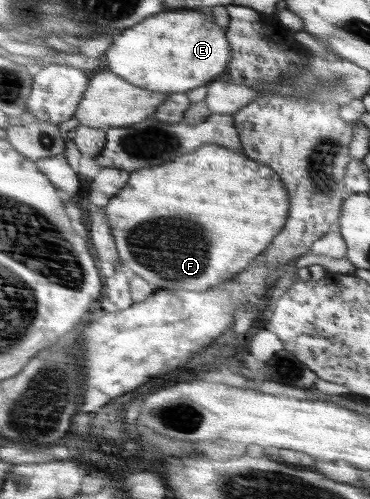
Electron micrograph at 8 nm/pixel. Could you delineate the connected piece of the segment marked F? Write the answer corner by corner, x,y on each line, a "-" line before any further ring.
208,144
208,147
202,148
190,153
182,155
180,159
174,159
172,163
154,167
154,169
141,169
134,171
129,175
127,186
120,193
112,196
105,207
106,217
110,223
111,234
115,239
117,253
120,253
120,259
124,265
128,265
136,275
140,275
142,279
146,279
148,283
156,285
158,289
184,289
184,291
208,291
220,283
230,281
232,277
236,277
242,270
246,269
249,264
256,259
258,255
263,254
262,251
272,243
272,239
276,233
284,227
288,217
289,199
288,192
282,184
280,177
272,171
267,165
258,163
244,153
238,154
229,148
218,145

